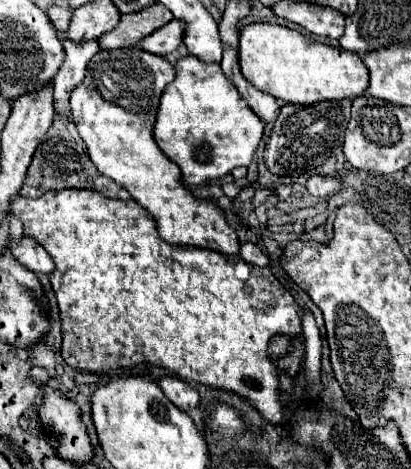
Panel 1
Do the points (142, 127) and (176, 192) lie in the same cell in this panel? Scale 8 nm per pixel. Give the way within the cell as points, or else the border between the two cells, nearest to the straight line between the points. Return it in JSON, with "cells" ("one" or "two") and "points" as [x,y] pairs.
{"cells":"one","points":[[164,193]]}

